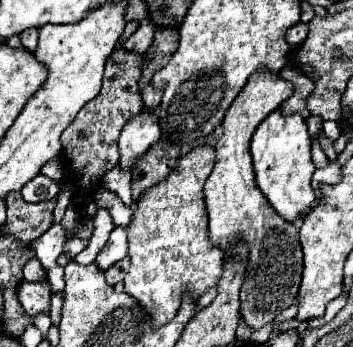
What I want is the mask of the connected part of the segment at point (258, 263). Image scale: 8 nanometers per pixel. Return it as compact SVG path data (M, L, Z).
M259 68L251 74L245 88L229 106L217 142L217 162L211 176L205 182L205 202L209 210L209 234L211 240L223 250L231 252L235 244L245 240L249 246L249 266L245 282L241 286L241 312L245 324L251 330L275 320L285 308L289 308L299 292L301 272L303 272L303 252L299 244L297 226L279 218L263 194L255 186L255 170L251 166L249 140L255 128L281 106L293 94L293 84L283 80L279 74Z

